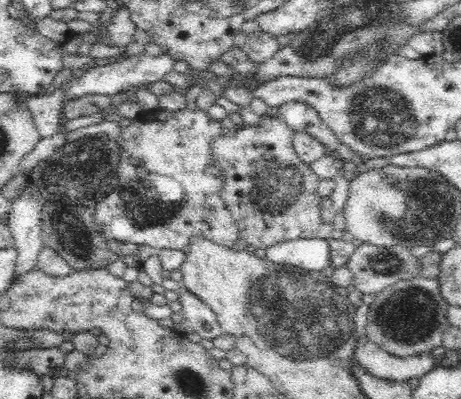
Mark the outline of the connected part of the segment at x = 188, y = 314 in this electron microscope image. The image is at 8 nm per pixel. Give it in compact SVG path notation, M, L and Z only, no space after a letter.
M183 286L176 291L177 300L182 305L184 323L188 324L193 331L202 339L214 339L223 334L216 315L204 303L201 303L195 295L187 291Z

